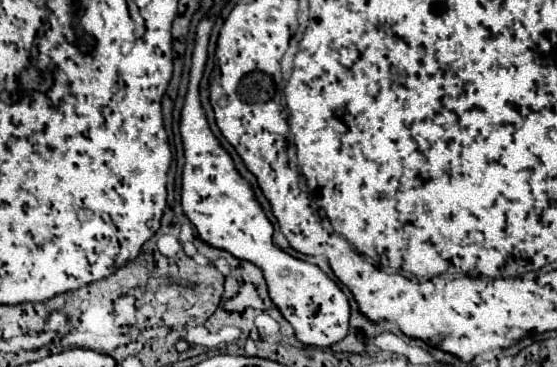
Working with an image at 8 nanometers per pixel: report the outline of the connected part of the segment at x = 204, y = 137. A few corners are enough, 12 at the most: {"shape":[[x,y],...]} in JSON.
{"shape":[[201,23],[179,131],[182,210],[199,239],[263,271],[307,347],[347,335],[349,301],[273,225],[199,101]]}

